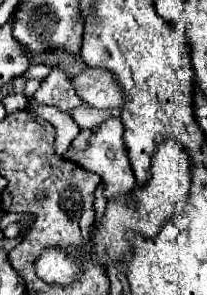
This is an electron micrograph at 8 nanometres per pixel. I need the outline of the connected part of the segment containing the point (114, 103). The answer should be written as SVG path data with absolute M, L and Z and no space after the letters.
M90 67L84 73L72 77L76 93L96 109L120 109L126 101L126 93L116 83L112 71L104 67Z

